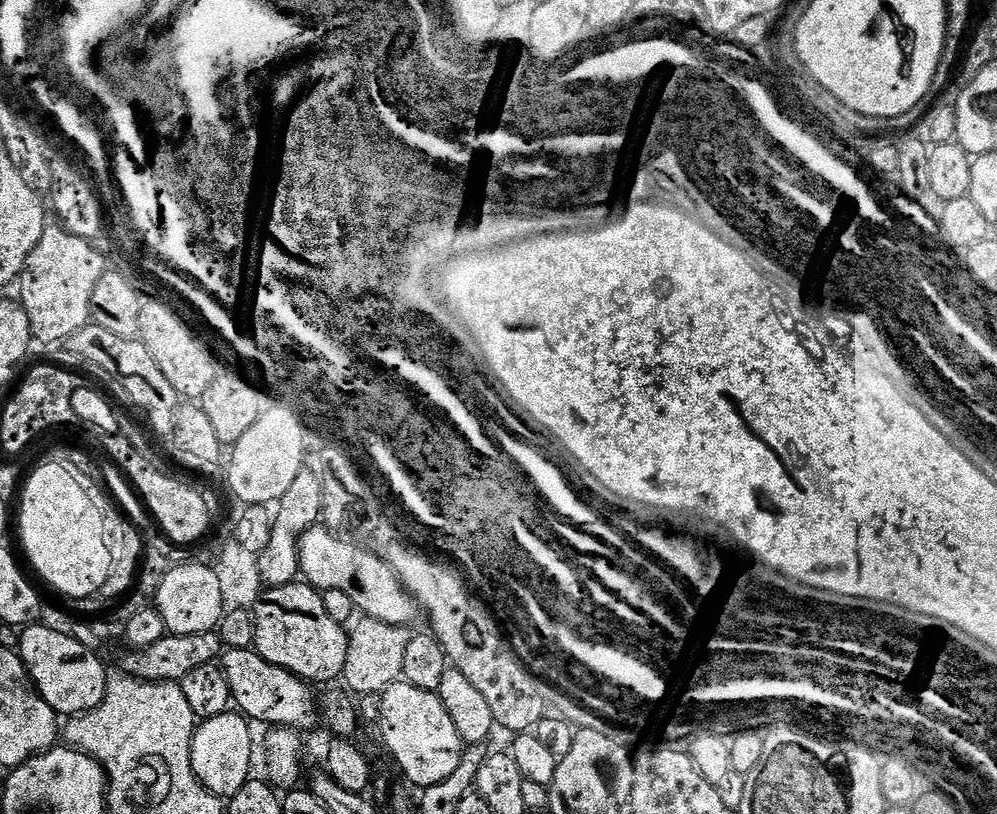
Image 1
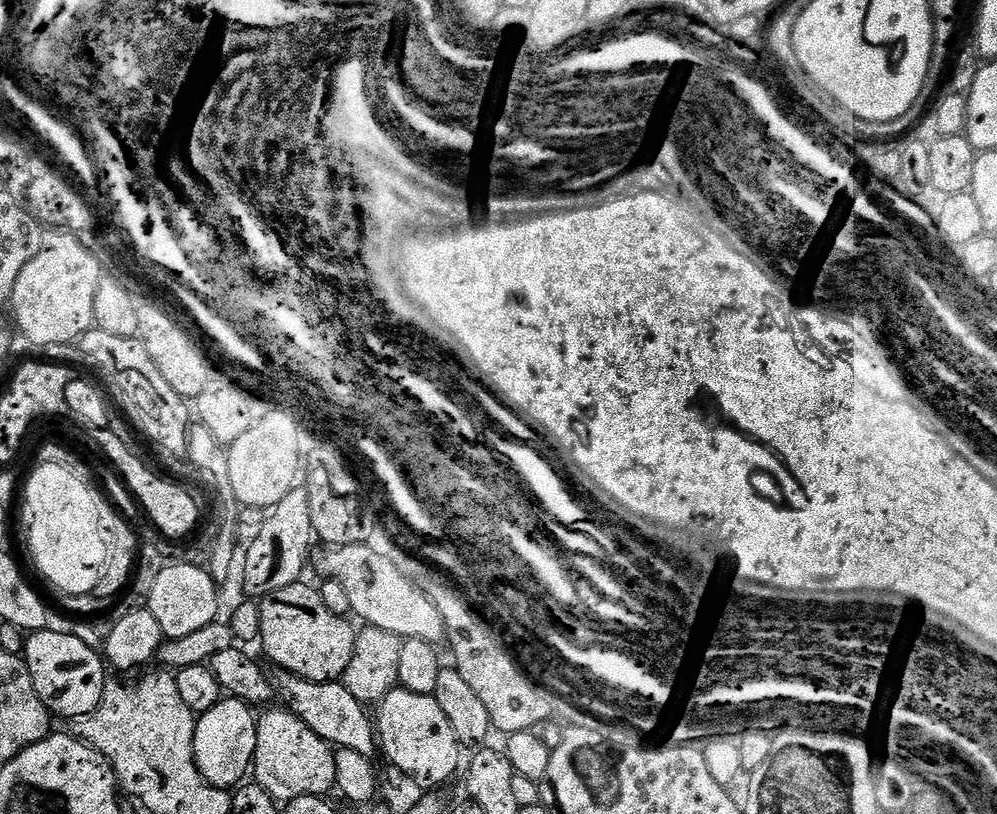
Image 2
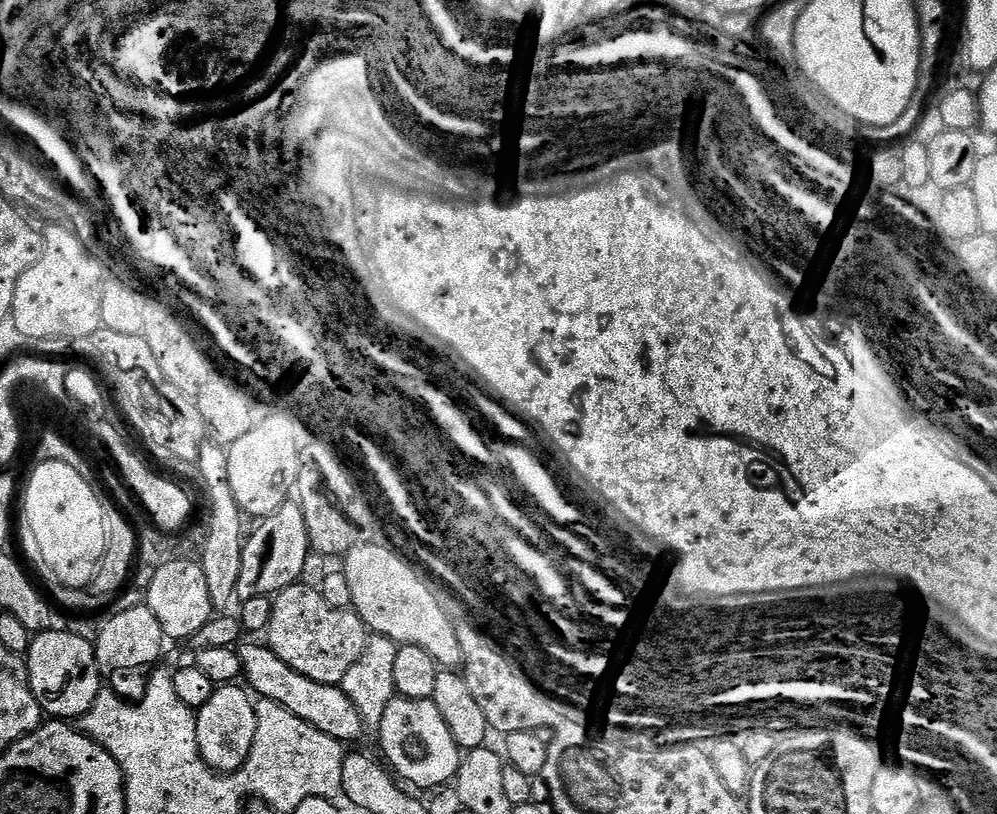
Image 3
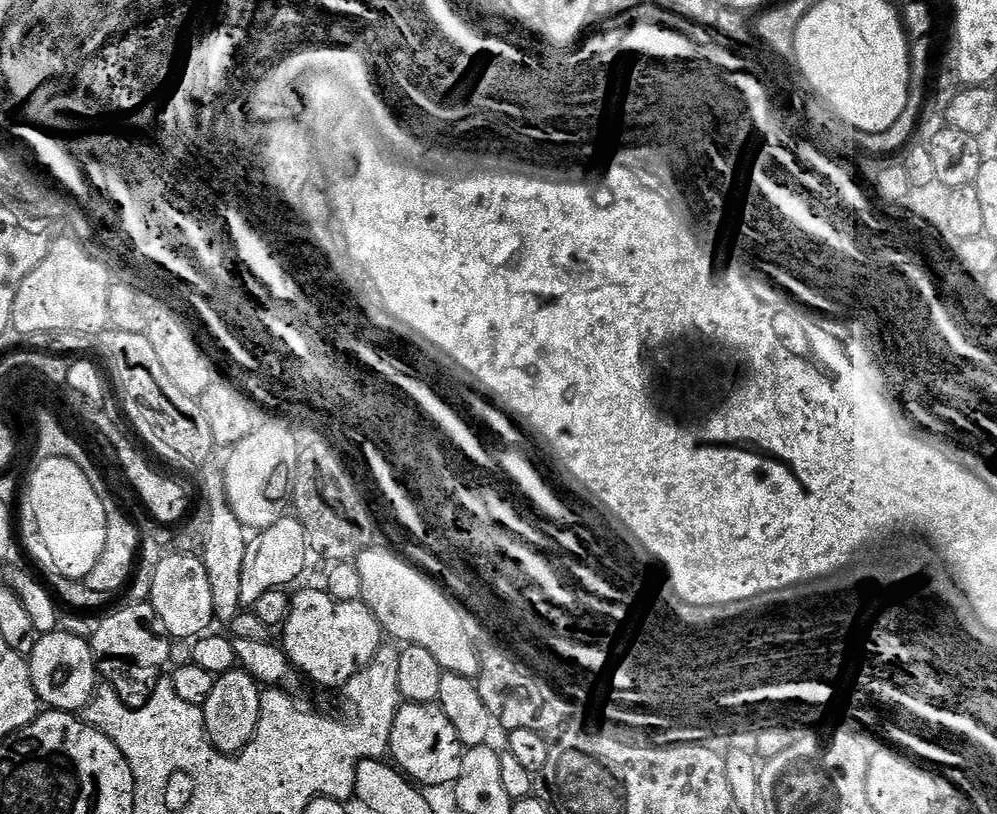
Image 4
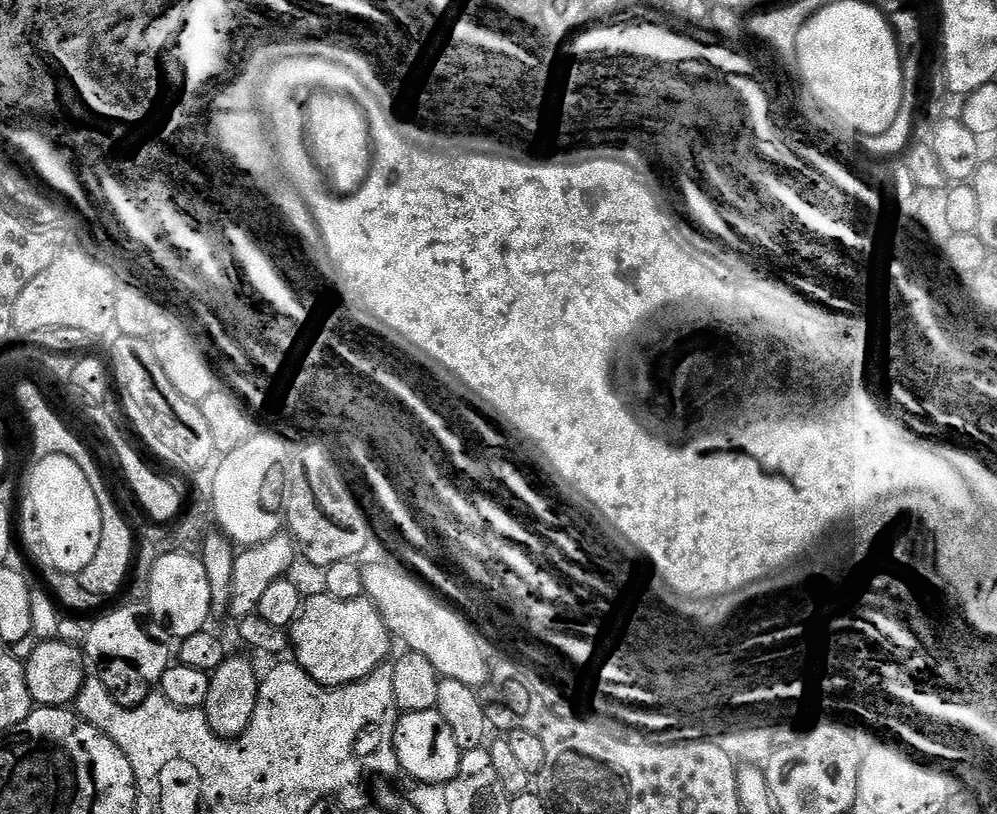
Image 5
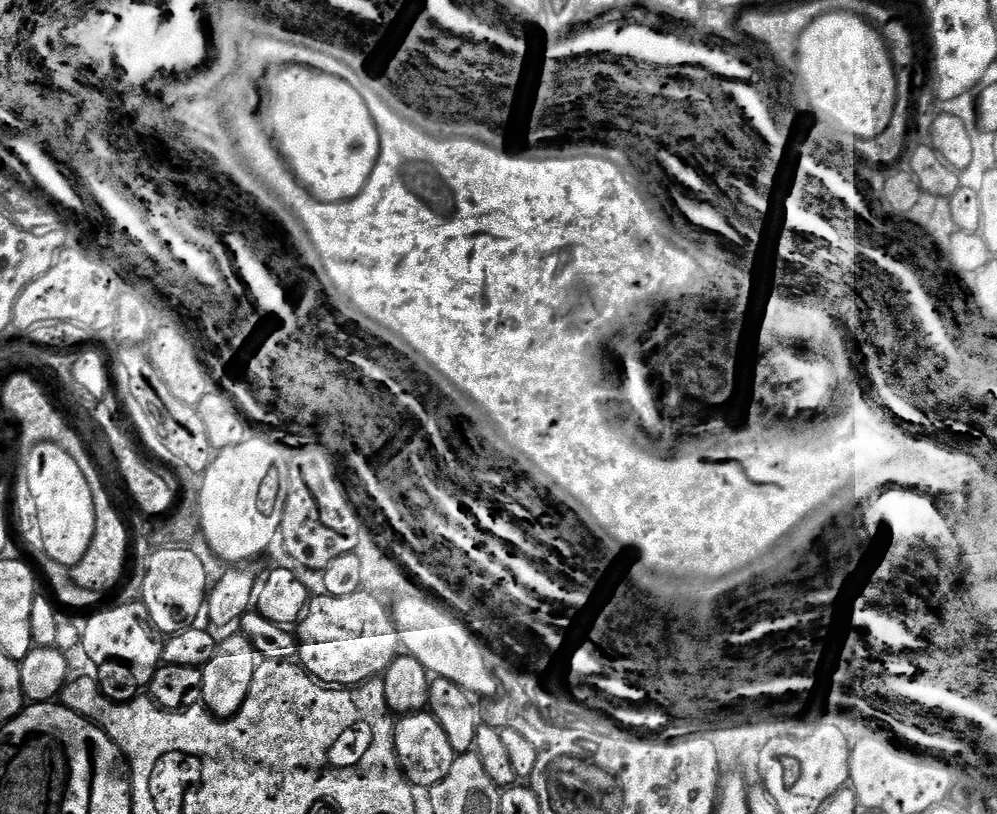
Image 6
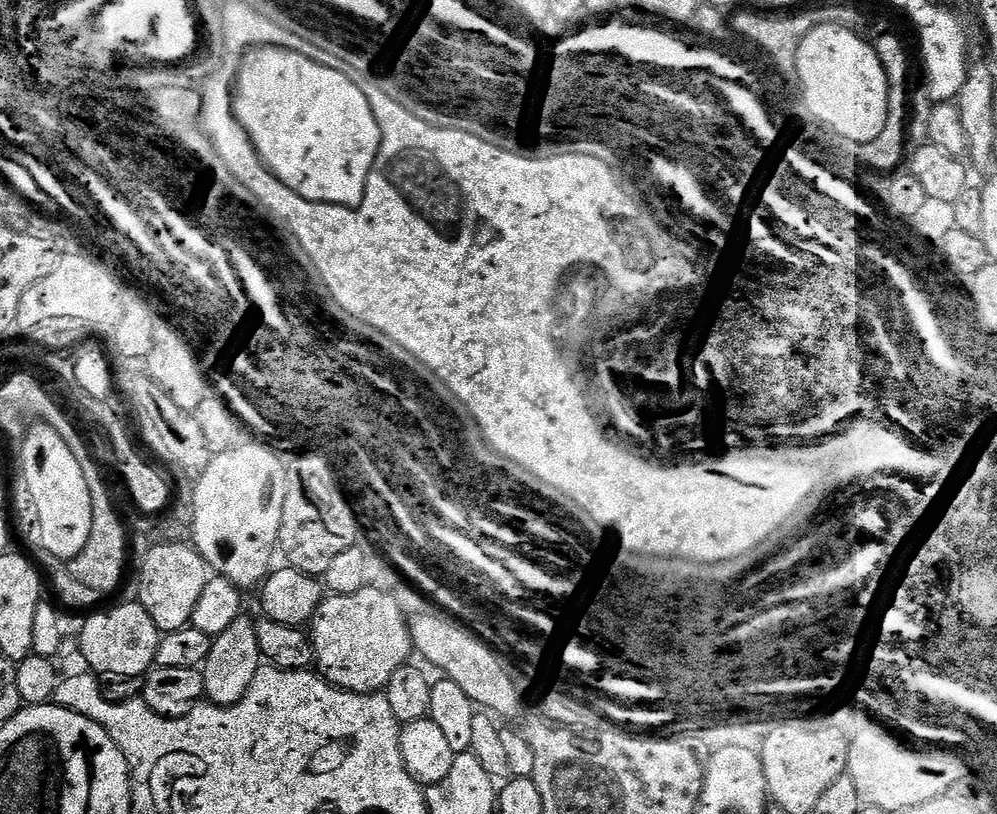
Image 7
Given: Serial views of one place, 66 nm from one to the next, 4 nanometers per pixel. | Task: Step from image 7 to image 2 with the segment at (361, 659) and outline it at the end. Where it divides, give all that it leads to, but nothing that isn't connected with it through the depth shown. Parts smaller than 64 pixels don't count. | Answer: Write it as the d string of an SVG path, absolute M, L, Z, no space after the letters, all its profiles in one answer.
M304 583L291 584L259 601L262 610L262 634L259 643L264 644L265 654L276 663L274 665L277 669L293 672L302 679L313 680L315 683L339 681L343 672L345 675L351 669L352 659L358 647L357 629L352 629L351 619L334 614L334 611L330 610L315 587L312 589Z

